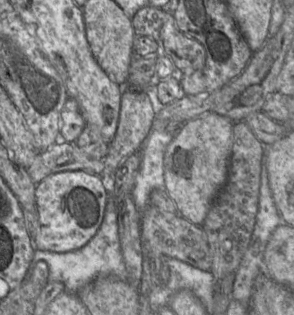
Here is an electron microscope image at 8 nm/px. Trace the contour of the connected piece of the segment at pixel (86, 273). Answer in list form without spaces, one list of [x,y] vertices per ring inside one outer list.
[[[108,196],[103,221],[96,234],[83,247],[68,252],[34,250],[28,274],[39,261],[44,261],[48,265],[48,282],[60,281],[64,284],[65,291],[70,293],[76,293],[99,276],[113,275],[119,279],[127,280],[128,272],[120,246],[117,206],[114,199]]]

